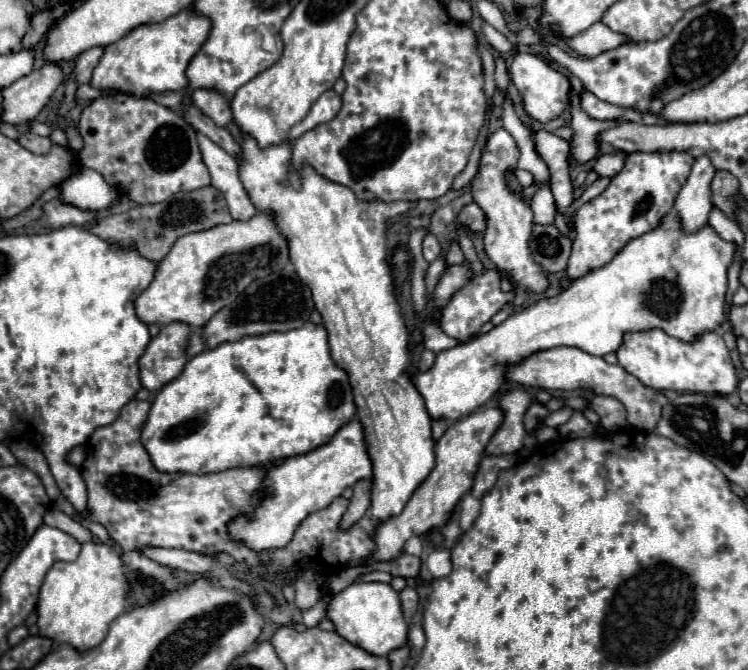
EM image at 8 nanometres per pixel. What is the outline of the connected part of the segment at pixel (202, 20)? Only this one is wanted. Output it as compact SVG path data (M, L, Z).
M181 10L165 22L139 26L115 44L105 46L105 54L93 70L89 86L105 94L131 94L143 98L145 92L177 92L187 86L185 68L189 60L197 54L201 44L209 34L209 20L201 14L191 14L191 10Z

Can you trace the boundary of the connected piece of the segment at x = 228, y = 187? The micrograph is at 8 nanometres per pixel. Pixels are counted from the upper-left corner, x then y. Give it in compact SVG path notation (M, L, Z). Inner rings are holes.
M197 132L197 142L203 154L203 162L211 172L213 186L225 196L231 216L235 220L249 220L257 208L239 180L239 164L233 158L227 158L227 154L207 136L201 136L201 132Z

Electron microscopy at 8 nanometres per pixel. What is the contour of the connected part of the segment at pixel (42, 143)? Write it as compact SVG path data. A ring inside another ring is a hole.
M33 132L21 134L19 144L21 144L23 148L35 152L35 154L49 154L49 152L51 152L51 146L53 146L51 138L43 138L43 136L37 136L37 134L33 134Z

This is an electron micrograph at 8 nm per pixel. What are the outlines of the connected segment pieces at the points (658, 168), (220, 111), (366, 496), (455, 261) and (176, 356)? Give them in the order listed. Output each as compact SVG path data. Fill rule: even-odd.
M687 152L629 154L623 170L611 180L605 192L585 202L575 214L575 240L567 266L569 278L575 280L589 270L607 264L629 240L655 230L673 210L673 200L685 184L693 162L695 160Z
M195 90L191 100L217 126L227 126L231 122L231 118L233 118L231 116L231 108L229 108L229 100L225 100L215 90Z
M367 478L367 480L359 480L353 486L353 498L351 498L349 508L343 514L343 520L339 524L341 530L347 530L347 528L355 526L365 516L369 506L371 506L371 480Z
M455 240L451 242L449 254L447 254L447 264L449 266L461 266L461 264L465 264L465 256L463 256L463 252L461 252L461 248L459 248L459 244Z
M173 322L161 328L143 356L139 358L139 378L149 392L161 390L167 382L177 378L187 362L185 344L191 328L181 322ZM147 362L147 366L143 364Z

